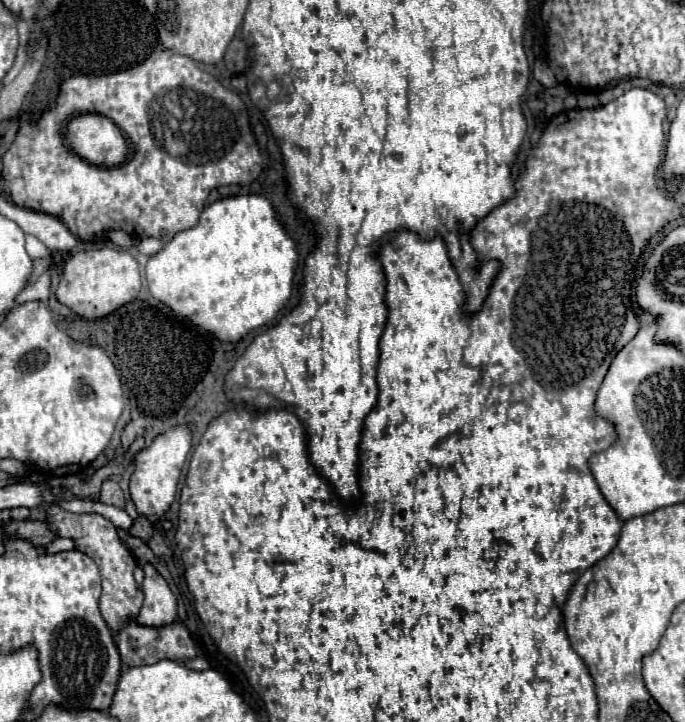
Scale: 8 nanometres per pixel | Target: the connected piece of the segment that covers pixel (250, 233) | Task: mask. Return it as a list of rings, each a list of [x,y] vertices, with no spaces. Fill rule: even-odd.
[[[229,196],[207,206],[197,226],[171,238],[145,266],[147,286],[153,298],[169,306],[177,316],[213,334],[219,342],[237,342],[251,330],[269,324],[291,298],[297,248],[285,228],[277,222],[275,210],[265,196]]]

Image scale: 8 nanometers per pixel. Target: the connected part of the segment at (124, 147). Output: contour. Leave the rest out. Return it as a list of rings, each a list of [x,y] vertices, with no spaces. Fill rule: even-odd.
[[[101,114],[71,116],[65,126],[67,146],[95,166],[117,166],[129,156],[129,144],[119,126]]]

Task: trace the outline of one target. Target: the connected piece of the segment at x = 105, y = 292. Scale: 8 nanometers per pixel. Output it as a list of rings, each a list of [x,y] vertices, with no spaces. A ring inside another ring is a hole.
[[[93,248],[75,252],[63,270],[61,284],[57,288],[57,300],[69,306],[77,316],[83,318],[101,318],[119,306],[137,298],[141,290],[139,264],[129,250],[119,248]]]

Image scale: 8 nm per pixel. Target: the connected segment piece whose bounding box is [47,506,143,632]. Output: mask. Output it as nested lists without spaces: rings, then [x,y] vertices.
[[[51,506],[47,520],[51,522],[51,528],[59,536],[75,538],[75,542],[77,542],[75,548],[85,552],[89,558],[93,558],[99,564],[101,578],[103,578],[103,594],[99,600],[99,608],[101,608],[101,614],[103,614],[105,622],[109,624],[109,628],[113,632],[117,632],[117,626],[121,626],[121,618],[129,618],[129,614],[139,614],[139,608],[143,604],[143,594],[133,578],[133,570],[137,566],[135,558],[121,544],[117,532],[115,532],[115,526],[99,514],[71,514],[63,508]]]

